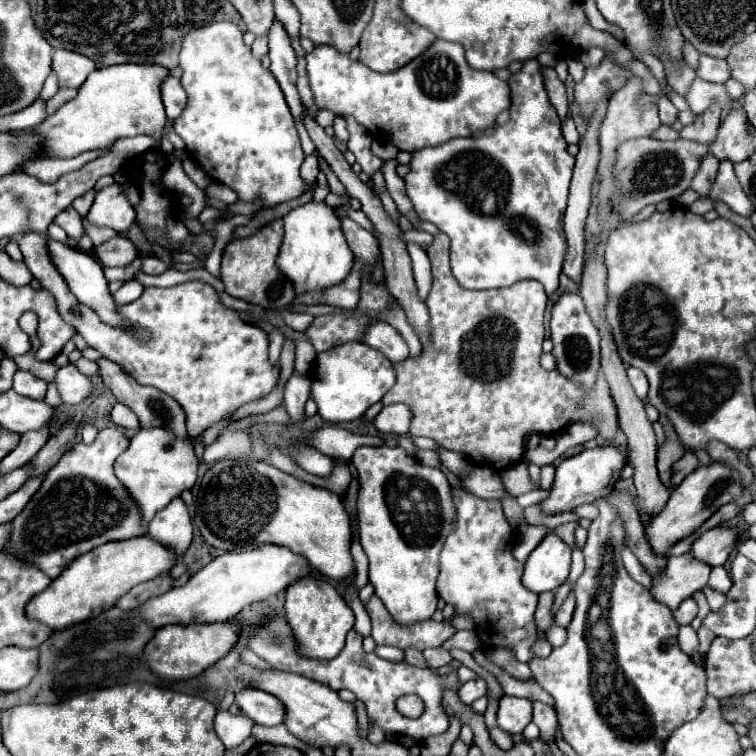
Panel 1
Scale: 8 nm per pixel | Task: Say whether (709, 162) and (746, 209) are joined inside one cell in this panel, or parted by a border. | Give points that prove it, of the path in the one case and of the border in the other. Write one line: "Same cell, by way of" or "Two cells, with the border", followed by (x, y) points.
Two cells, with the border (711, 200), (711, 188), (712, 185), (715, 183), (715, 178), (718, 174), (718, 167), (720, 166), (720, 161)

